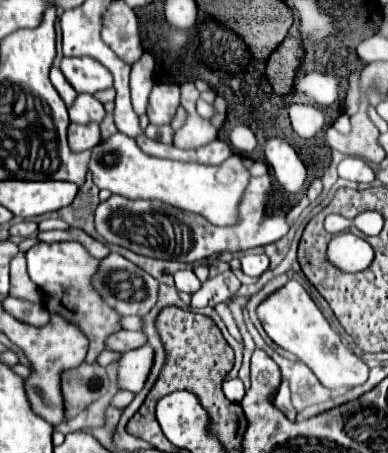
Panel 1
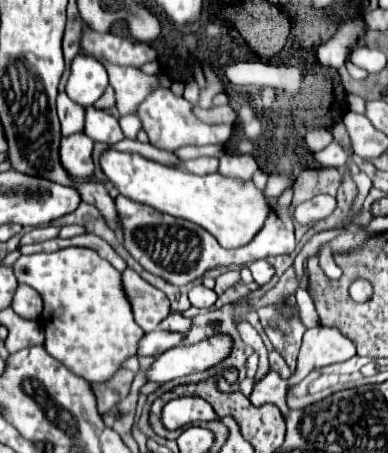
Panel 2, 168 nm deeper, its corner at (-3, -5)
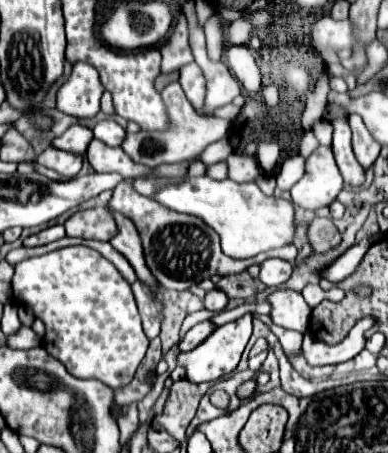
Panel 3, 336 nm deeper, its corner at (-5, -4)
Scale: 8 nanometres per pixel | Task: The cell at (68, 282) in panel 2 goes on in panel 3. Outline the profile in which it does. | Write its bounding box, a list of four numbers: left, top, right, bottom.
[11,245,149,389]

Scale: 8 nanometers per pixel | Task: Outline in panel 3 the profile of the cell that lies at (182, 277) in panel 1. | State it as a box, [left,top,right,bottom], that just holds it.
[205,289,229,313]

